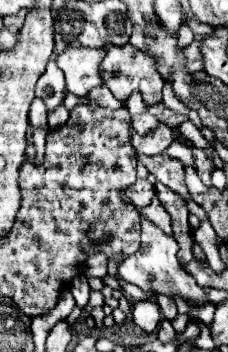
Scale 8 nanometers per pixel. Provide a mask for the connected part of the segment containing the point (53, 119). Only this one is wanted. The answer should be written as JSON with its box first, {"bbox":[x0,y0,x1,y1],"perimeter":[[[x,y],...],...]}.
{"bbox":[48,106,68,130],"perimeter":[[[60,106],[60,108],[56,108],[54,112],[48,114],[48,126],[50,126],[50,130],[60,128],[66,120],[68,120],[68,110],[64,106]]]}

